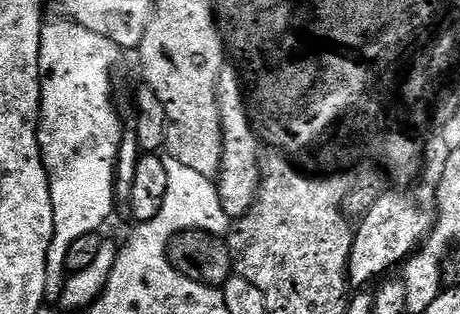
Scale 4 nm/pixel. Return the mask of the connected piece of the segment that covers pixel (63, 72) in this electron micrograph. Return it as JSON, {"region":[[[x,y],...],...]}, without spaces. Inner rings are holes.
{"region":[[[57,18],[54,24],[46,23],[41,30],[41,41],[39,42],[39,70],[41,71],[41,119],[37,121],[37,137],[39,138],[39,146],[41,147],[41,157],[45,163],[47,170],[47,178],[51,186],[51,202],[55,210],[55,234],[51,242],[51,250],[49,251],[49,261],[47,262],[47,290],[46,297],[60,297],[61,288],[67,279],[67,269],[65,259],[71,250],[71,246],[75,246],[75,242],[79,242],[79,238],[83,238],[83,234],[91,234],[92,232],[101,232],[104,224],[108,222],[109,215],[113,212],[113,204],[115,205],[115,185],[117,183],[117,155],[119,154],[119,146],[121,145],[121,137],[123,129],[121,129],[121,120],[117,117],[117,112],[113,109],[113,84],[109,81],[109,71],[113,68],[113,52],[115,53],[115,45],[113,41],[108,40],[103,34],[95,34],[91,30],[87,30],[83,26],[73,23],[68,18]]]}

